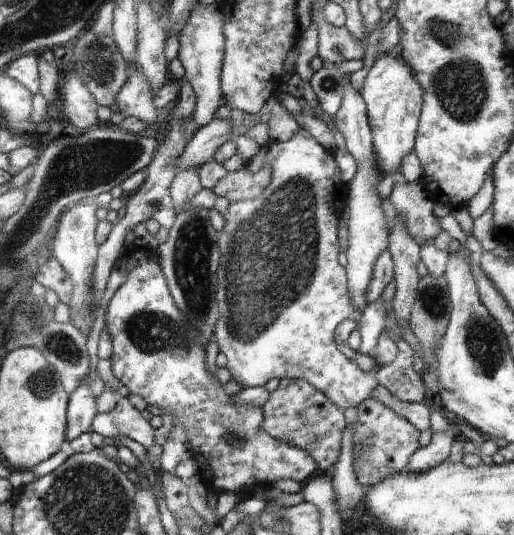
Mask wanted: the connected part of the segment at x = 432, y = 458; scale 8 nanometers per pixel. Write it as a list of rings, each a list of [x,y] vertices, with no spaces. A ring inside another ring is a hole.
[[[450,429],[447,432],[432,432],[430,443],[427,446],[420,447],[412,454],[406,471],[414,473],[428,471],[434,466],[444,463],[444,460],[448,458],[450,450],[455,448],[456,438],[453,431]]]

